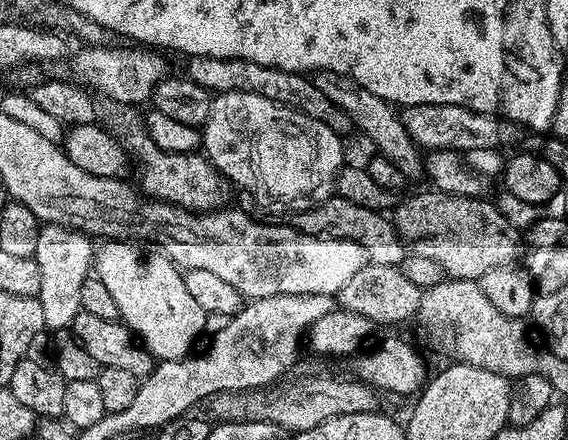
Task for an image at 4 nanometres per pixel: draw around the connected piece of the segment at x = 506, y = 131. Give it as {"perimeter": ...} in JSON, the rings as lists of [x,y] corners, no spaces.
{"perimeter":[[[414,104],[399,111],[406,132],[425,151],[452,150],[467,156],[474,148],[494,148],[500,150],[511,142],[516,142],[522,134],[521,127],[495,114],[483,114],[468,106],[458,104]]]}

